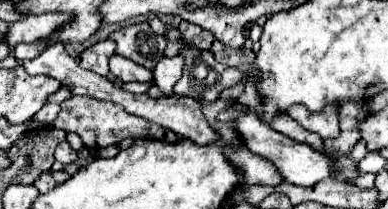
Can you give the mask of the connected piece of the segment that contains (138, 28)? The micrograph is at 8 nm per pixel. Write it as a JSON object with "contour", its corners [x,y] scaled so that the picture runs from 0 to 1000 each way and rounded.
{"contour":[[[345,110],[330,129],[309,129],[284,177],[299,206],[299,263],[314,263],[376,330],[397,330],[402,301],[423,273],[428,187],[423,167],[402,167],[381,110]]]}

